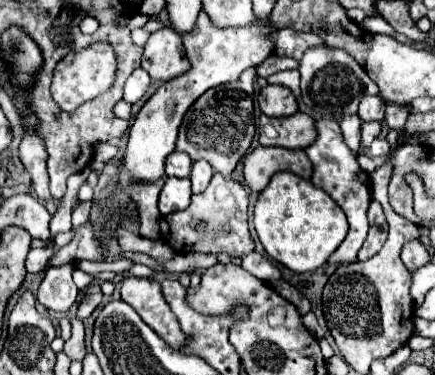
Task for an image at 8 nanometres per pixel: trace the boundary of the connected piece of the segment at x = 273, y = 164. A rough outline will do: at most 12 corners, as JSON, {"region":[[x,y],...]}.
{"region":[[254,148],[244,158],[244,178],[262,192],[272,174],[312,176],[304,150]]}

